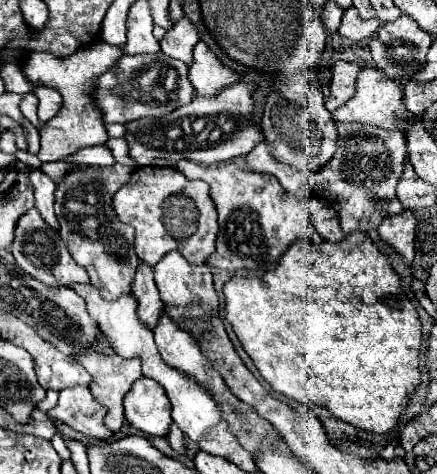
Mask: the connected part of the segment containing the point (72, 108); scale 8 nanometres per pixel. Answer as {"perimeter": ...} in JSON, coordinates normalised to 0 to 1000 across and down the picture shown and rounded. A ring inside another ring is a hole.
{"perimeter":[[[215,91],[206,99],[183,103],[178,112],[151,120],[146,124],[128,124],[114,112],[69,112],[55,124],[55,154],[59,167],[82,167],[82,171],[101,171],[105,179],[124,179],[124,188],[137,192],[137,200],[146,205],[146,230],[114,255],[92,259],[85,245],[85,228],[89,213],[73,196],[53,203],[46,219],[46,234],[53,245],[78,268],[87,268],[92,276],[92,319],[87,319],[87,335],[96,344],[105,340],[133,340],[133,335],[151,335],[160,323],[174,323],[178,314],[197,310],[197,306],[238,306],[247,297],[247,276],[238,255],[229,251],[229,234],[220,230],[220,222],[211,217],[211,192],[220,188],[220,167],[229,158],[238,158],[238,150],[247,150],[252,141],[261,141],[275,120],[284,116],[284,108],[275,99],[256,99],[247,91]]]}

